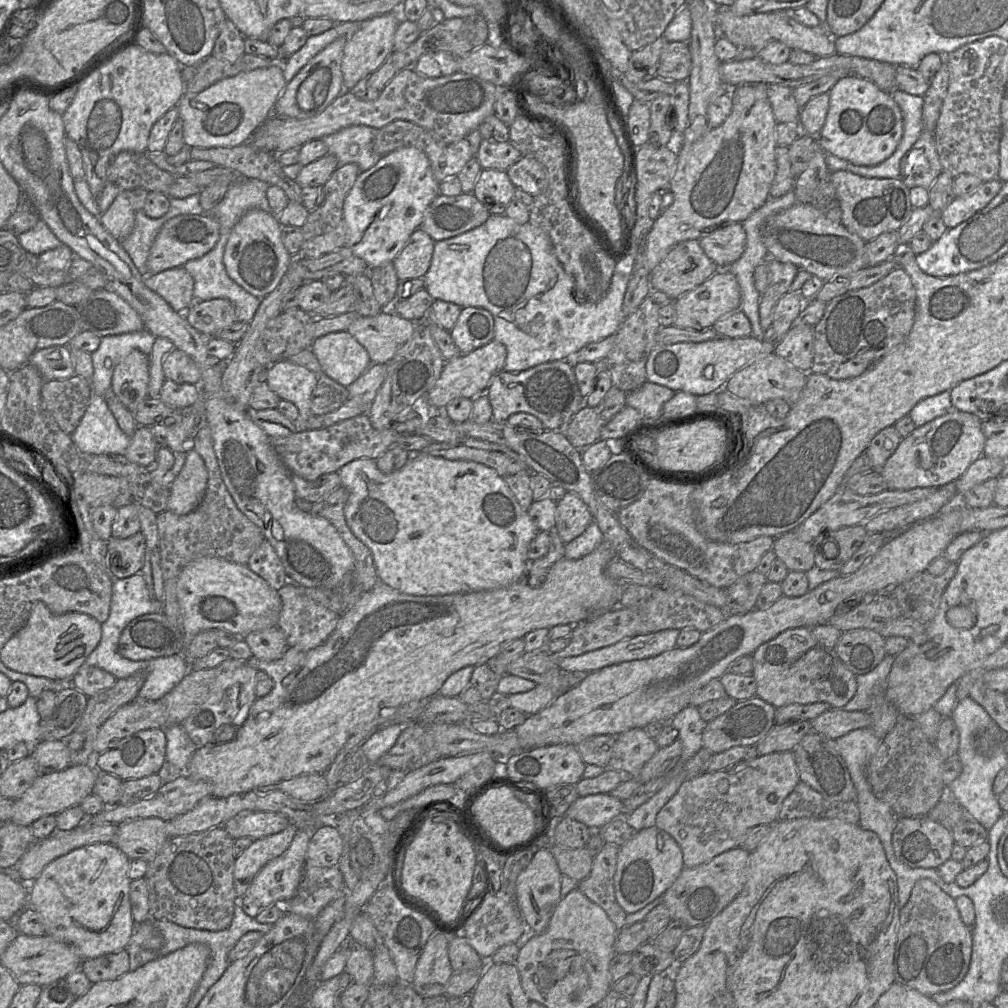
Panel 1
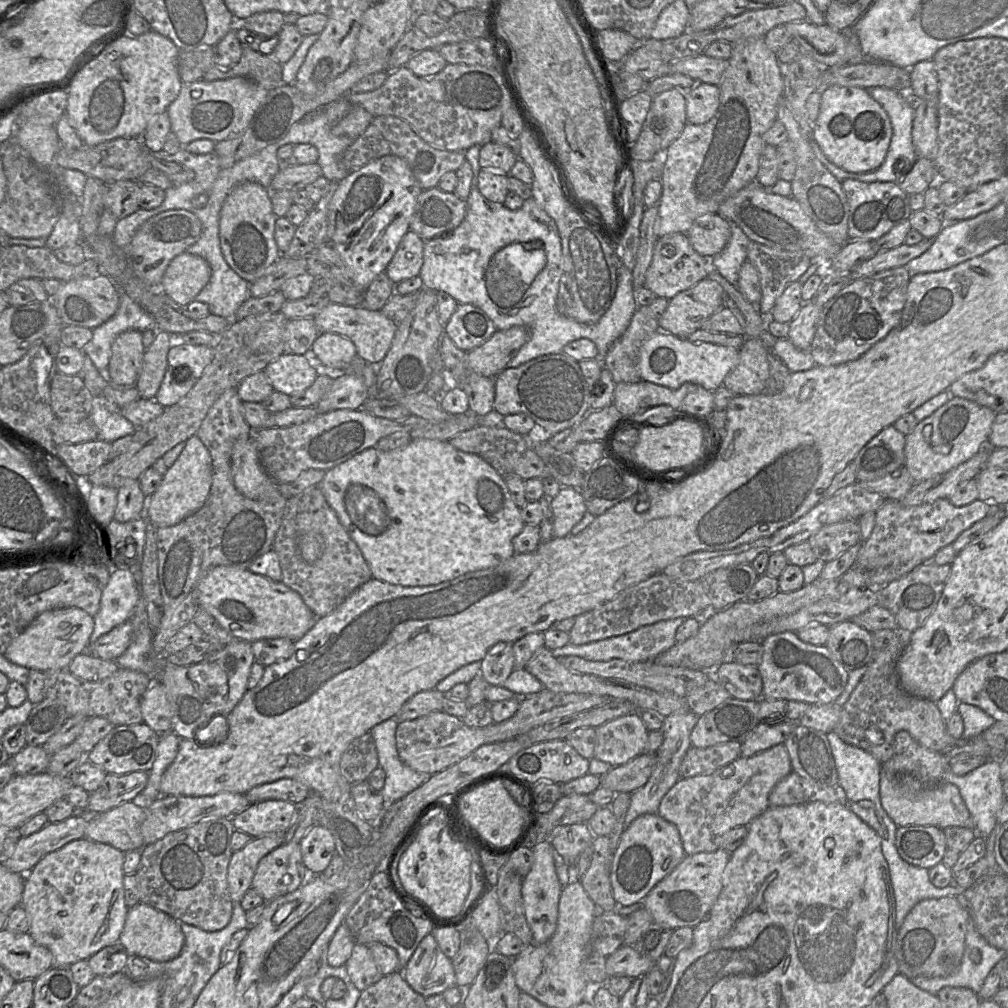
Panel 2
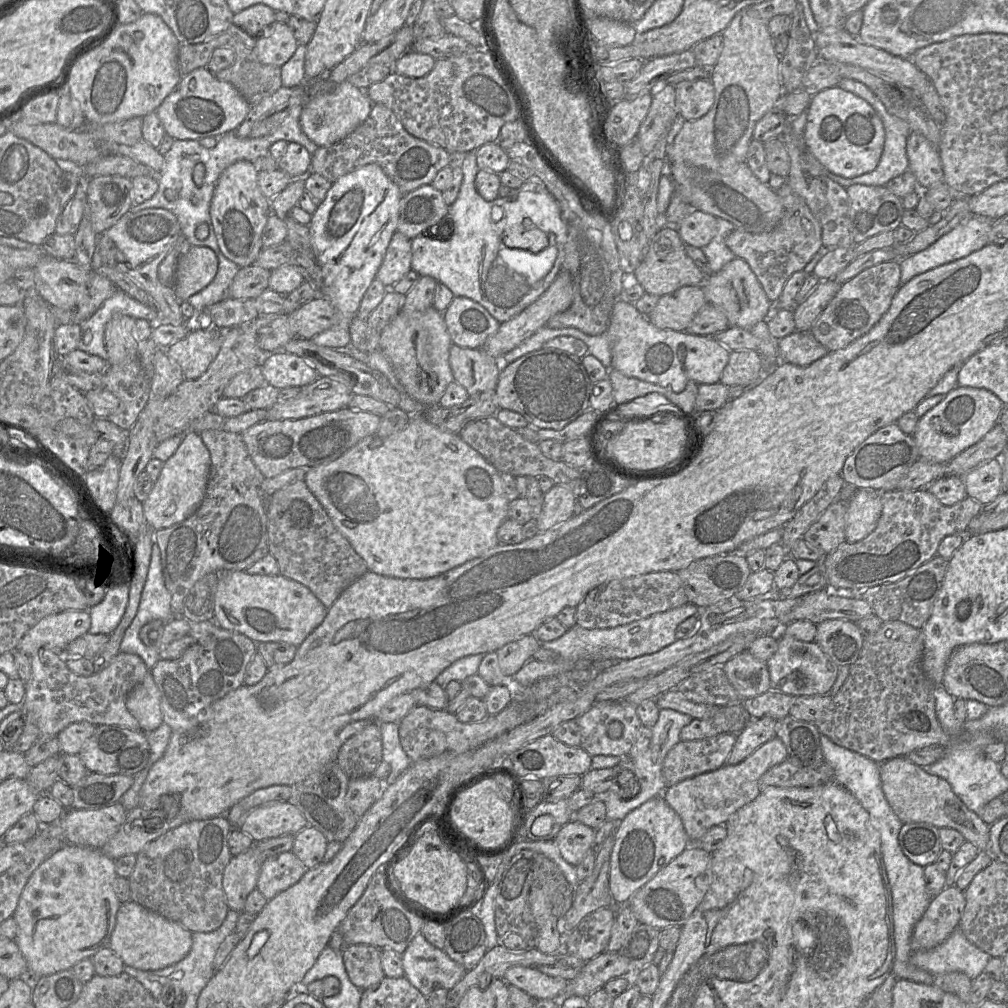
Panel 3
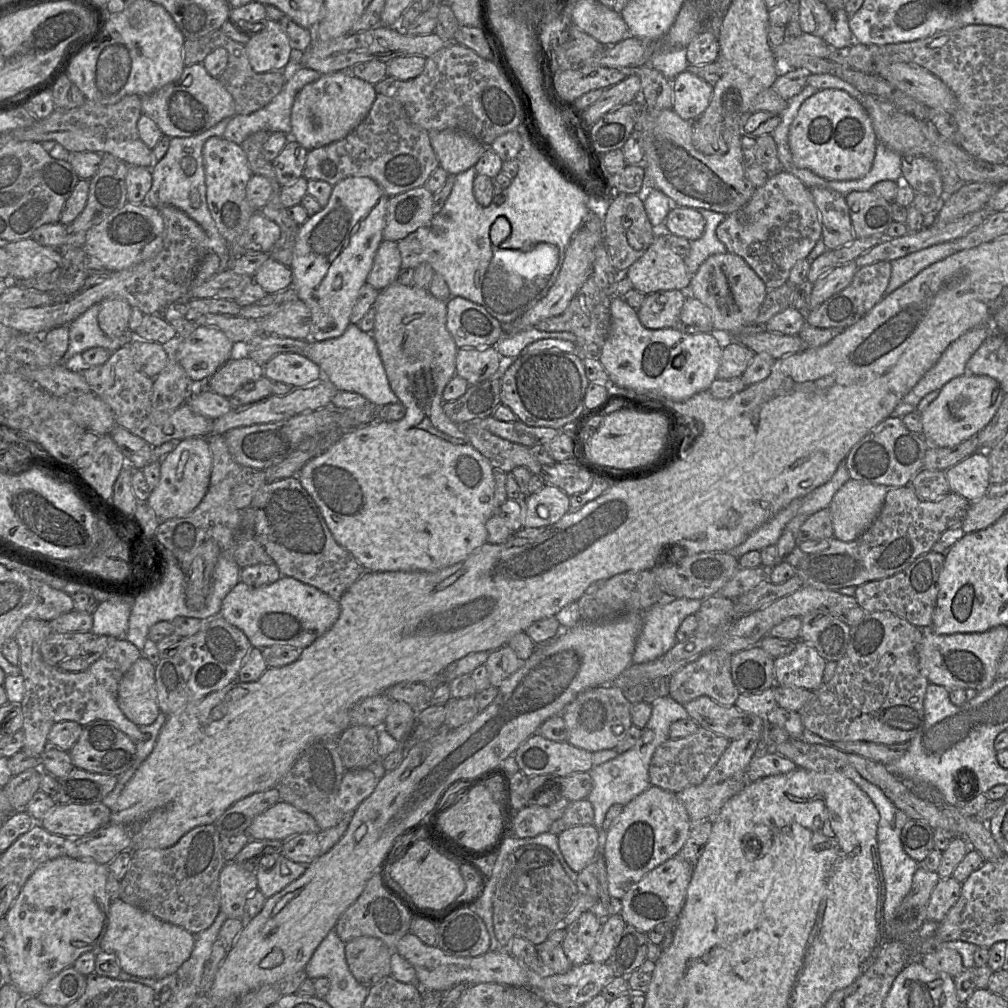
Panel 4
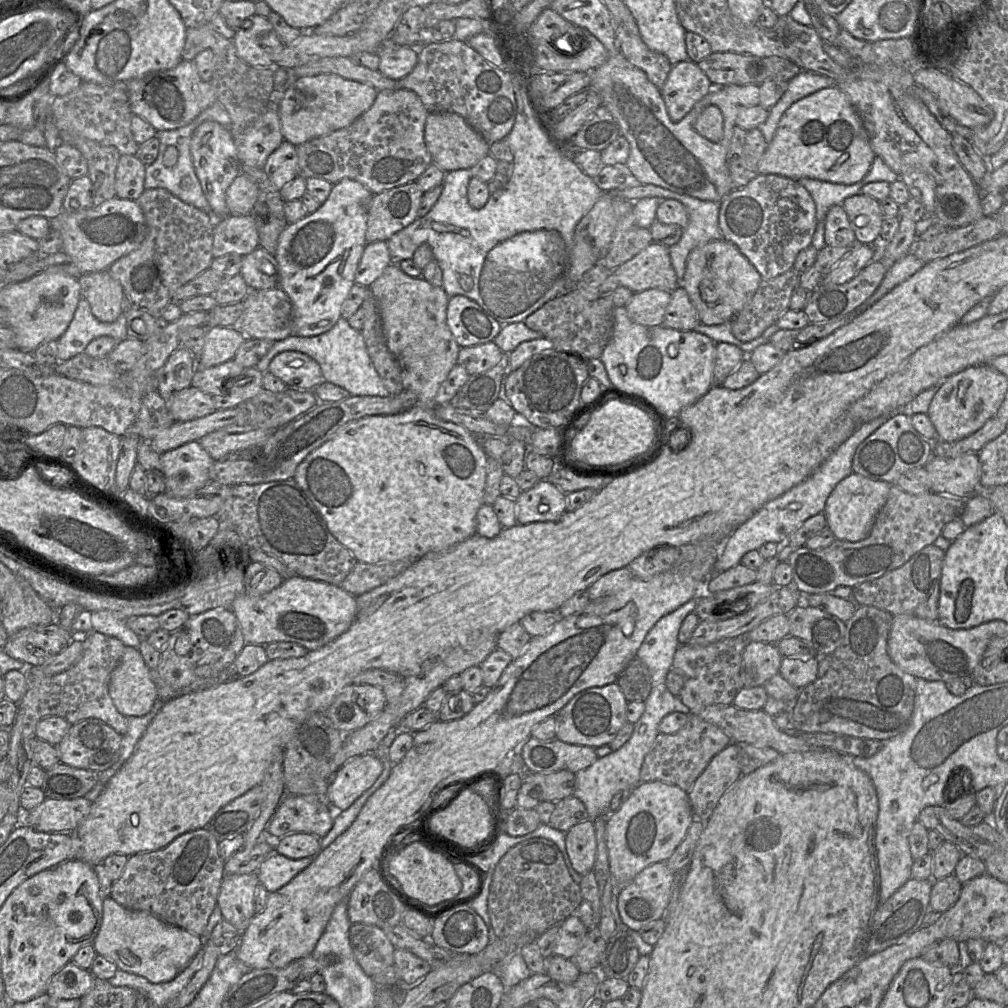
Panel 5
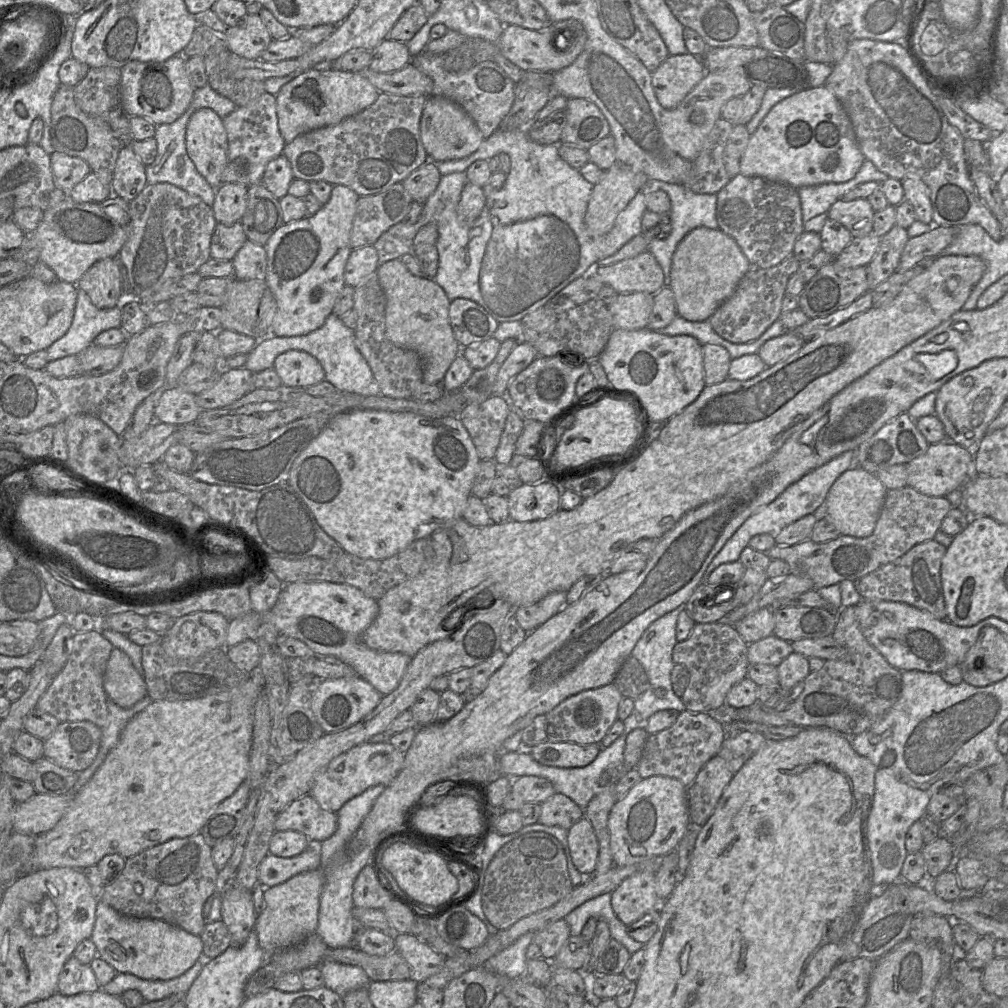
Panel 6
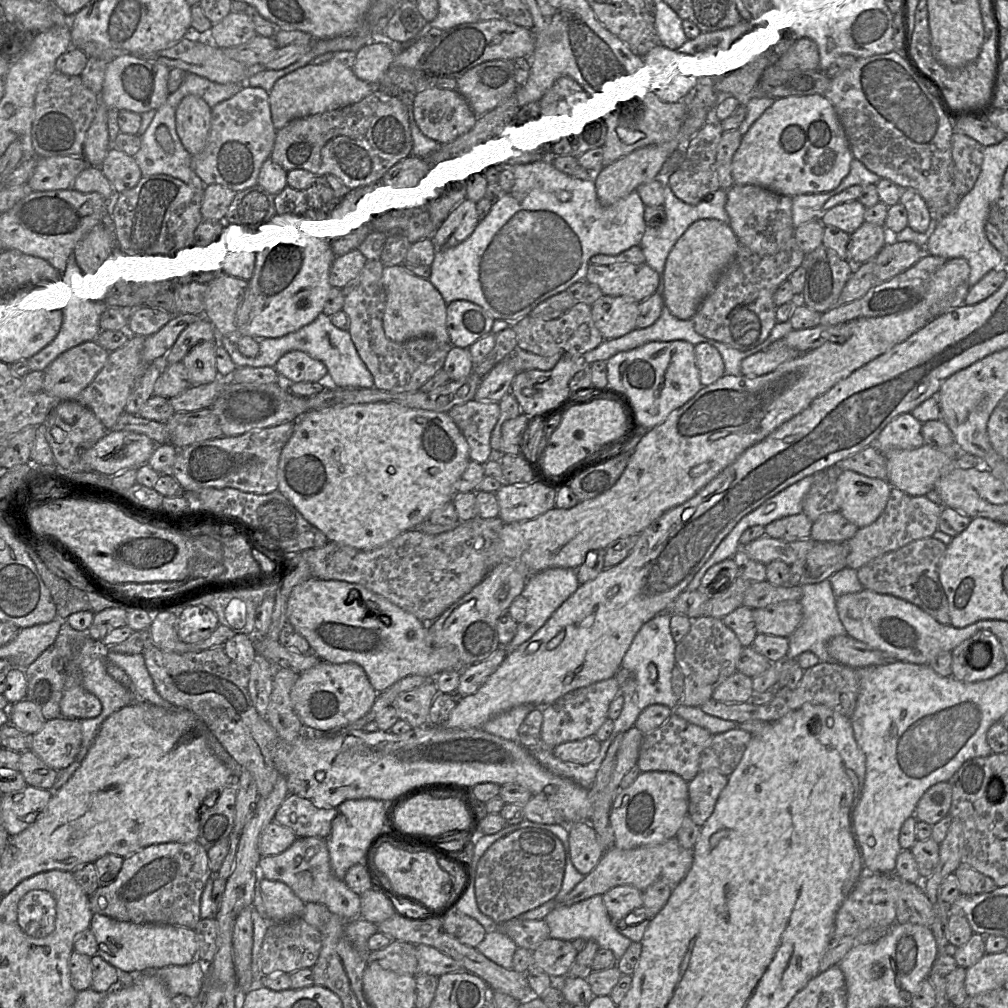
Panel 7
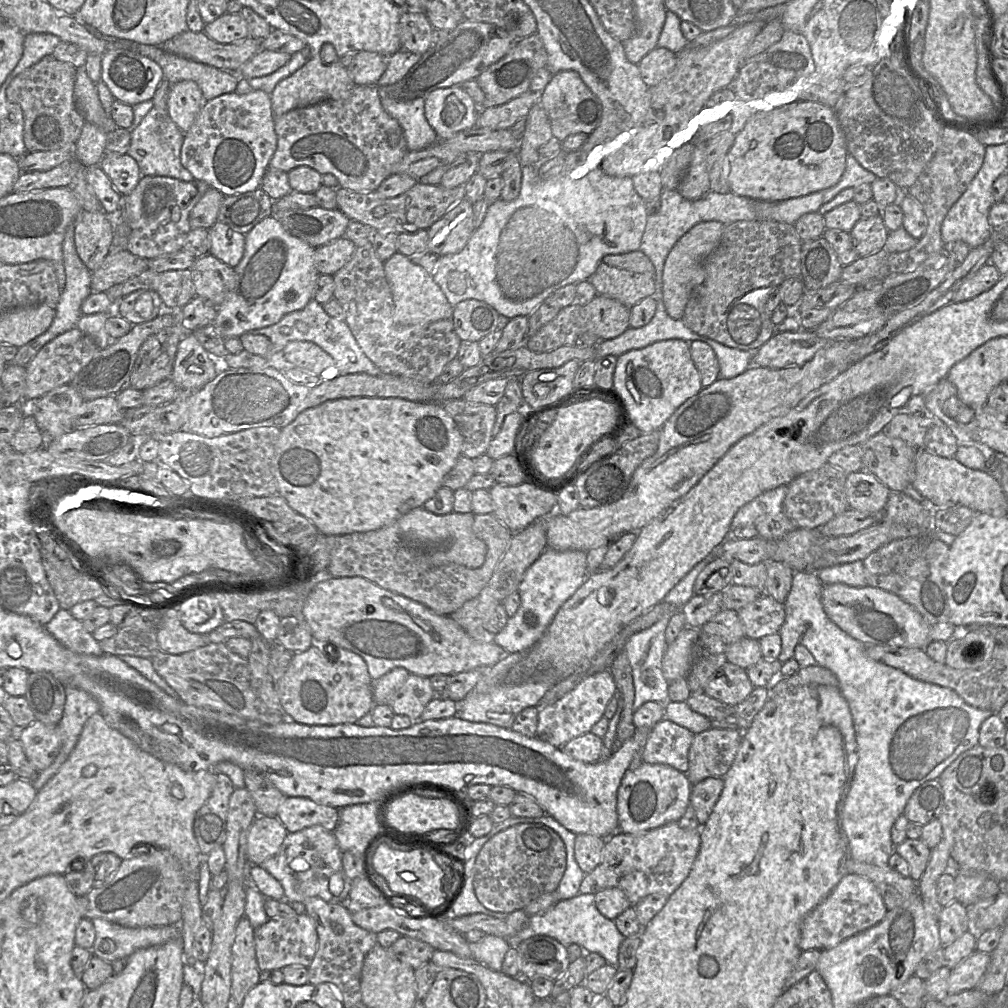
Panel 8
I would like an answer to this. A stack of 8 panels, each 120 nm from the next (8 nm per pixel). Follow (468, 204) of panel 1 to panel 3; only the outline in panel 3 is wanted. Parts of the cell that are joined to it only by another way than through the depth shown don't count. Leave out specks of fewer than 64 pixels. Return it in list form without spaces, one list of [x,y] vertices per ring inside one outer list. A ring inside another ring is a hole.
[[[432,184],[422,185],[402,196],[397,231],[411,240],[424,235],[431,227],[440,225],[448,212],[449,206],[442,192]]]

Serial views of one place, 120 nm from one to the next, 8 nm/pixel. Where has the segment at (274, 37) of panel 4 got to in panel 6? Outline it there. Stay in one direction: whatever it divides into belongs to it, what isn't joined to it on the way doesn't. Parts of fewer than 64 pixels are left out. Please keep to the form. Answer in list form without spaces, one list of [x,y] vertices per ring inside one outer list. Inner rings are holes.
[[[247,14],[238,25],[228,27],[223,37],[233,53],[246,59],[259,59],[273,40],[258,14]]]

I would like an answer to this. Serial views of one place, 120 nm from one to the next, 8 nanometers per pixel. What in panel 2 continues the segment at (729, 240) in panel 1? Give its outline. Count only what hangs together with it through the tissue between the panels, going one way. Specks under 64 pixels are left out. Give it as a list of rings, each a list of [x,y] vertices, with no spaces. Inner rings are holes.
[[[707,213],[693,222],[686,235],[699,254],[713,257],[721,252],[730,240],[730,222],[717,213]]]

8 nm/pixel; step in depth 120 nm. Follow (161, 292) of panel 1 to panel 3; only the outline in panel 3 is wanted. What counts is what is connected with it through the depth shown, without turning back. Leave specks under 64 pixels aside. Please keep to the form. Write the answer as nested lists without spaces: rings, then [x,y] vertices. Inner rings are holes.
[[[189,246],[178,258],[173,290],[176,298],[186,301],[214,279],[218,258],[208,247]]]

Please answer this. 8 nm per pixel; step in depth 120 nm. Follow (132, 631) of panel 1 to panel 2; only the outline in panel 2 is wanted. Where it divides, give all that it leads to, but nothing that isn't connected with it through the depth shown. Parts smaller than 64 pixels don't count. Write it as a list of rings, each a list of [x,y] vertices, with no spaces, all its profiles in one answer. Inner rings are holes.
[[[129,619],[100,636],[94,643],[89,643],[85,652],[102,660],[116,660],[126,651],[131,641],[132,625]]]

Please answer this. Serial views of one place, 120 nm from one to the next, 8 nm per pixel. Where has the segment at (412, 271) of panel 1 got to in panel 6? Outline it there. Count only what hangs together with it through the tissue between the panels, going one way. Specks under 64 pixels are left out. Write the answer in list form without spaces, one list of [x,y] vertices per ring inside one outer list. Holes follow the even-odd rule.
[[[373,245],[352,249],[344,268],[345,285],[357,287],[379,267],[378,254]]]

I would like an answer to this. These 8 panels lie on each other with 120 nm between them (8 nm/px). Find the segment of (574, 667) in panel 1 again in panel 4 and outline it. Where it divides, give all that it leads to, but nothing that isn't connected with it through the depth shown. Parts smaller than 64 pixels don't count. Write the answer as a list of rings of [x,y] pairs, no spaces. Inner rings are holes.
[[[666,598],[642,613],[643,627],[632,656],[633,664],[646,663],[669,651],[677,642],[676,631],[689,615],[696,614],[702,601]]]

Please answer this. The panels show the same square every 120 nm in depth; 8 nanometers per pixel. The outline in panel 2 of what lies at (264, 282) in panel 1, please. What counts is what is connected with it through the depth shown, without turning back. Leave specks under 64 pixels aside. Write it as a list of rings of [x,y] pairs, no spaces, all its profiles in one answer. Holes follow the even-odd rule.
[[[243,182],[226,197],[219,219],[221,252],[228,265],[249,284],[264,276],[282,255],[274,238],[275,222],[270,189],[258,183]]]

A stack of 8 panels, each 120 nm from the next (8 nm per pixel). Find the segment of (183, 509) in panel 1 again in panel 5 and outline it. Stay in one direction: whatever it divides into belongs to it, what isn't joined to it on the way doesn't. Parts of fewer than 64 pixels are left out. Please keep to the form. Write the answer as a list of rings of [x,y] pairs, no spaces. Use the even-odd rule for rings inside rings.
[[[191,441],[161,454],[164,493],[176,498],[191,496],[210,482],[214,462],[199,441]]]

